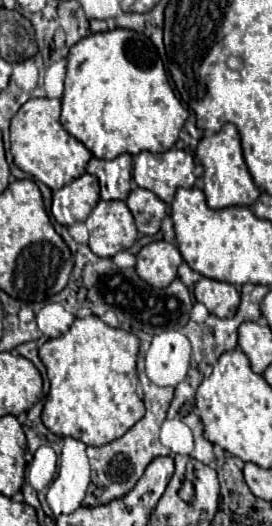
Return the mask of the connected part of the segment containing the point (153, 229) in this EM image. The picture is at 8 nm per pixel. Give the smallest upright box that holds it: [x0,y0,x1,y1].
[125,188,167,236]

